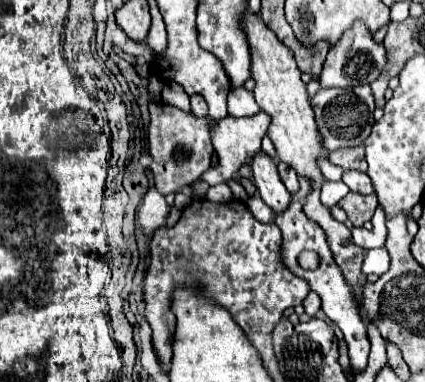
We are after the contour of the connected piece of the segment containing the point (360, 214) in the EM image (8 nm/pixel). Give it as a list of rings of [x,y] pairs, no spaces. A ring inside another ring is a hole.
[[[350,192],[350,200],[340,200],[340,206],[346,210],[348,220],[354,226],[362,226],[372,218],[376,210],[376,194],[362,196],[358,192]]]

